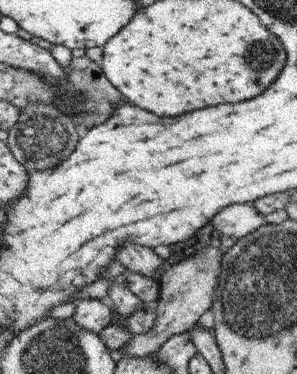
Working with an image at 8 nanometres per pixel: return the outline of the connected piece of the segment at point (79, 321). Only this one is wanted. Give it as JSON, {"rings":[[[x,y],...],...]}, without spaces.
{"rings":[[[82,299],[76,302],[72,321],[90,333],[100,333],[110,324],[111,309],[98,299]]]}

